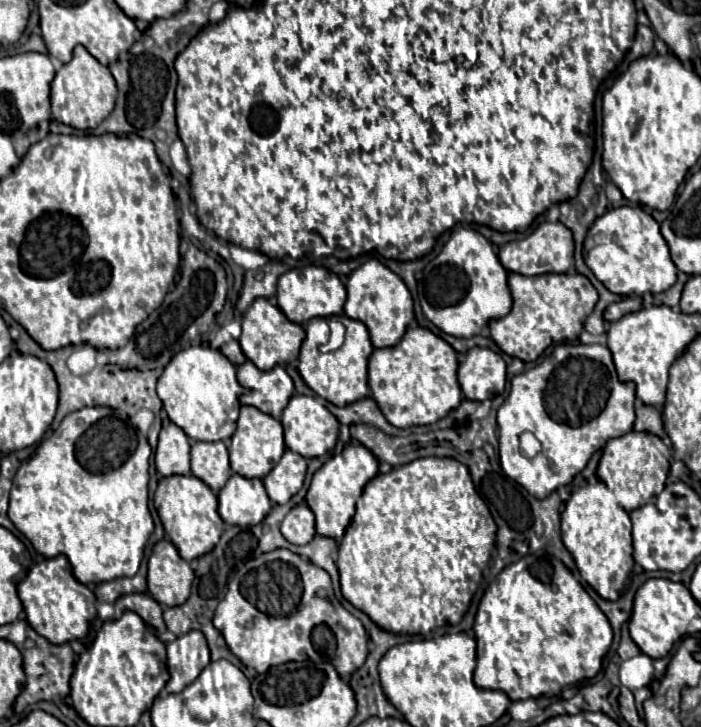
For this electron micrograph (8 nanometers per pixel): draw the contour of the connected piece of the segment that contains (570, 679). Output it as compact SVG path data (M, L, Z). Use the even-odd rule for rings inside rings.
M545 552L509 564L485 590L475 614L475 684L501 690L511 700L559 696L563 688L593 678L603 664L613 632L607 616L573 578L567 566Z

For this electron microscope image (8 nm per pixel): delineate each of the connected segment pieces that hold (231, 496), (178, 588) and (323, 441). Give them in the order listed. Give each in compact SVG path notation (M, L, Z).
M233 474L219 492L219 514L231 526L259 524L271 510L271 500L259 478Z
M169 540L155 544L149 558L147 590L151 598L165 606L179 606L189 598L193 582L191 566L179 556L177 548Z
M295 394L291 398L291 404L287 404L287 408L283 410L281 424L285 428L285 446L301 454L303 458L317 458L333 450L339 436L339 422L335 420L335 416L317 398L311 396Z

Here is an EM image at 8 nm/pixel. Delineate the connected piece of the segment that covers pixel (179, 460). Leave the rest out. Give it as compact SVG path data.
M167 418L163 420L163 428L159 432L155 466L157 466L157 472L163 476L189 474L189 438L179 426L175 426Z

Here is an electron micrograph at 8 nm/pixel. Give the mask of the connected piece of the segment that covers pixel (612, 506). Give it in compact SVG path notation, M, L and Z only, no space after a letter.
M603 482L587 484L571 494L561 514L561 536L581 578L605 600L619 600L633 574L630 513L625 512Z

